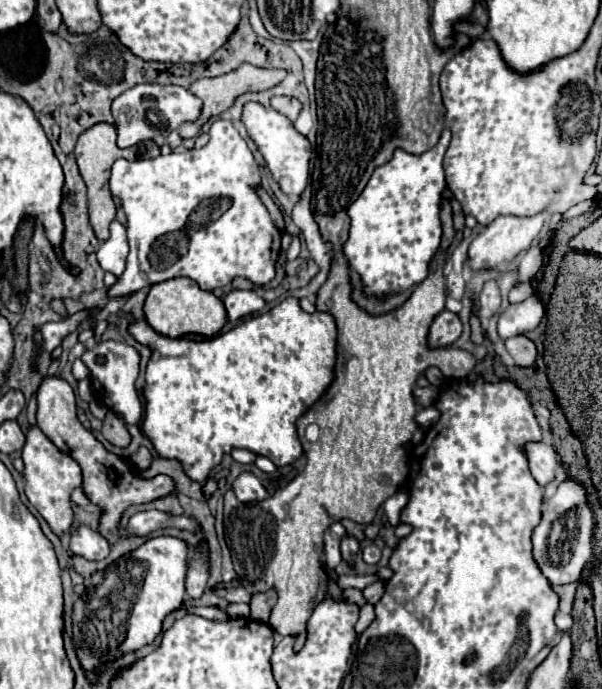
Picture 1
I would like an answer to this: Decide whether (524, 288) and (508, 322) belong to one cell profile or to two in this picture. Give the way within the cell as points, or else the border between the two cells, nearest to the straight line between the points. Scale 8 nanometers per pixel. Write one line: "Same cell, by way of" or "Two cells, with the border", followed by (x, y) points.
Two cells, with the border (510, 304), (518, 305), (519, 303), (522, 303), (523, 301), (531, 297), (532, 294), (534, 294)

